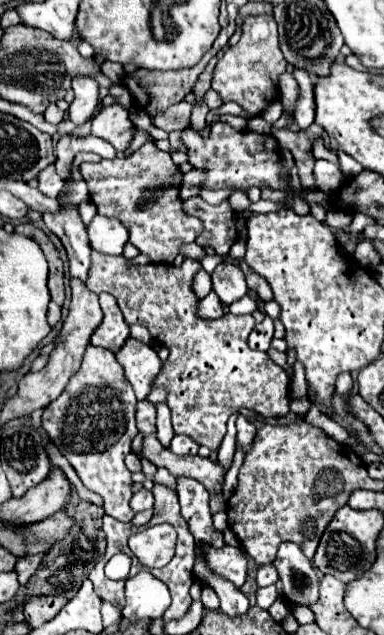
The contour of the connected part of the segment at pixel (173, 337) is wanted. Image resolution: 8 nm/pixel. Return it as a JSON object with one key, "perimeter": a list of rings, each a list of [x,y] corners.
{"perimeter":[[[92,252],[92,268],[86,286],[96,294],[110,292],[118,300],[118,306],[128,324],[146,326],[150,330],[150,336],[156,342],[162,342],[170,350],[168,362],[158,374],[154,386],[164,386],[170,392],[166,404],[172,410],[174,432],[186,434],[210,450],[218,450],[226,434],[226,422],[234,412],[248,408],[258,412],[262,418],[286,416],[290,412],[290,396],[288,396],[290,378],[280,366],[276,366],[270,360],[268,354],[250,350],[248,336],[254,330],[252,316],[234,316],[228,312],[218,320],[198,320],[196,316],[198,298],[192,292],[192,278],[198,270],[200,270],[200,262],[196,260],[184,260],[182,266],[172,266],[172,264],[126,266],[124,256],[106,256],[106,254]]]}

